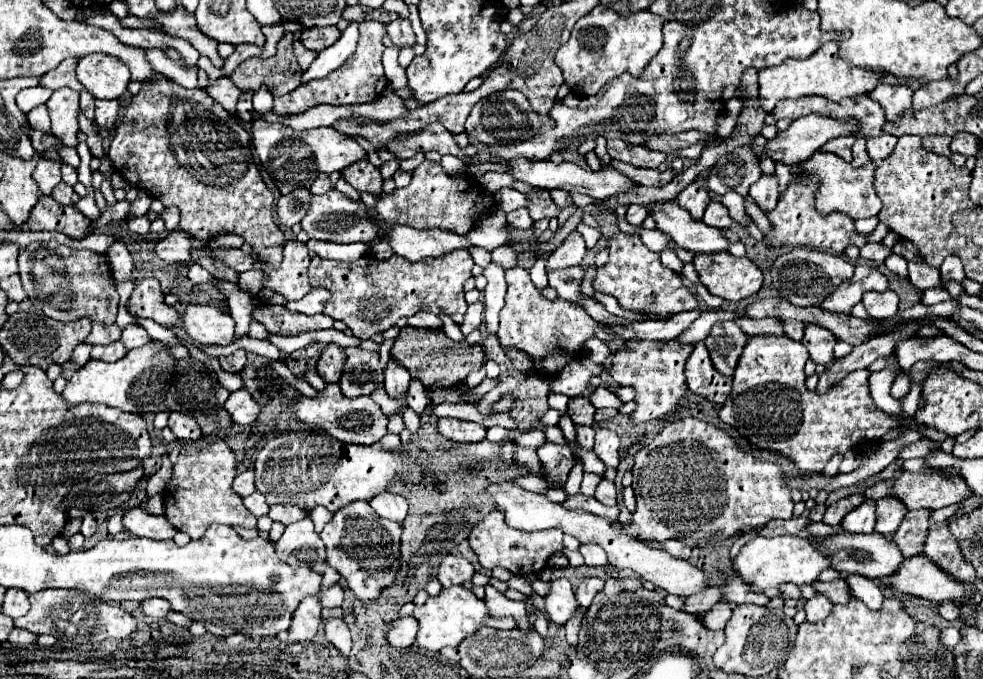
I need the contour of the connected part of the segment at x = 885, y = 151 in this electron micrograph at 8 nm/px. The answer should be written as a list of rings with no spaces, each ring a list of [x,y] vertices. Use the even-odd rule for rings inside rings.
[[[882,131],[880,137],[868,139],[866,151],[868,151],[868,155],[870,155],[872,161],[882,161],[882,159],[886,159],[892,153],[892,149],[896,147],[896,143],[898,143],[898,137],[888,135],[886,131]]]

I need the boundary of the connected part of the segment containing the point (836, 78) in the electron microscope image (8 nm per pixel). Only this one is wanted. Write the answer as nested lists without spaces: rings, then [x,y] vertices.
[[[836,41],[826,43],[824,47],[820,47],[820,51],[804,61],[796,61],[796,59],[786,59],[784,63],[776,65],[776,67],[766,67],[758,71],[758,81],[760,81],[760,107],[764,111],[772,111],[772,107],[780,101],[780,99],[796,99],[802,95],[822,95],[828,97],[832,101],[840,101],[844,97],[852,97],[852,95],[862,95],[872,91],[876,85],[880,85],[884,81],[884,71],[864,71],[864,67],[852,67],[846,61],[840,59],[838,55],[838,45]]]

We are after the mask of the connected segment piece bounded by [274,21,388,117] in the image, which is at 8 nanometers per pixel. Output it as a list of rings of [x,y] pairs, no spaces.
[[[360,21],[358,31],[360,31],[358,49],[354,55],[348,57],[348,61],[342,67],[338,67],[336,71],[332,71],[330,75],[326,75],[322,79],[316,79],[316,81],[296,87],[288,95],[274,97],[274,113],[280,117],[290,117],[290,115],[304,113],[312,105],[320,105],[320,103],[358,105],[358,103],[374,101],[388,87],[388,81],[382,71],[382,53],[386,49],[382,43],[382,37],[386,35],[386,25],[380,21]]]

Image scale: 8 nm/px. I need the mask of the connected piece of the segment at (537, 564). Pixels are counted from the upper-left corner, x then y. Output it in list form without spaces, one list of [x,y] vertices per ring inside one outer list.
[[[500,511],[488,513],[468,535],[472,551],[478,555],[480,565],[484,569],[504,567],[514,575],[524,573],[540,573],[542,567],[546,567],[546,561],[552,553],[562,551],[562,531],[560,529],[548,529],[548,531],[518,531],[504,523],[504,515]]]

